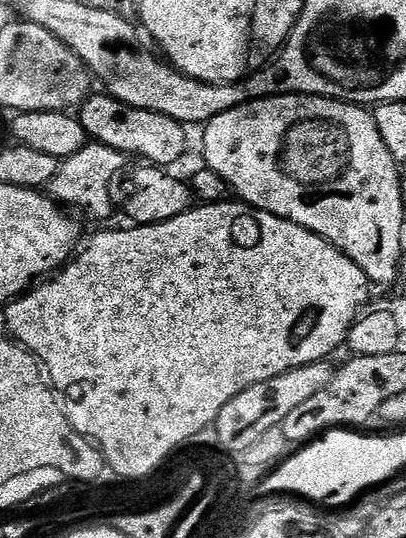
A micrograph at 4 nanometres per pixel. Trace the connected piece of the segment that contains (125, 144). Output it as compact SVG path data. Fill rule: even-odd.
M92 94L78 109L81 126L85 126L88 137L96 144L104 144L113 150L122 152L128 158L140 156L140 161L151 166L171 166L187 152L188 129L181 122L165 114L149 110L131 108L106 94Z

